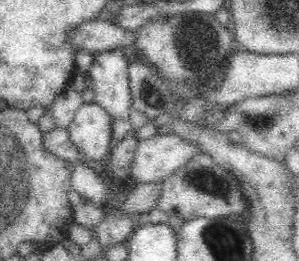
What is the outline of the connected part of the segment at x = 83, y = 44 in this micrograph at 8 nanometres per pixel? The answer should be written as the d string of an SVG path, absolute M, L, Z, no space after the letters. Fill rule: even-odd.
M97 18L95 21L81 25L73 37L79 49L93 54L103 54L133 46L137 33L137 30L123 28L118 23Z

